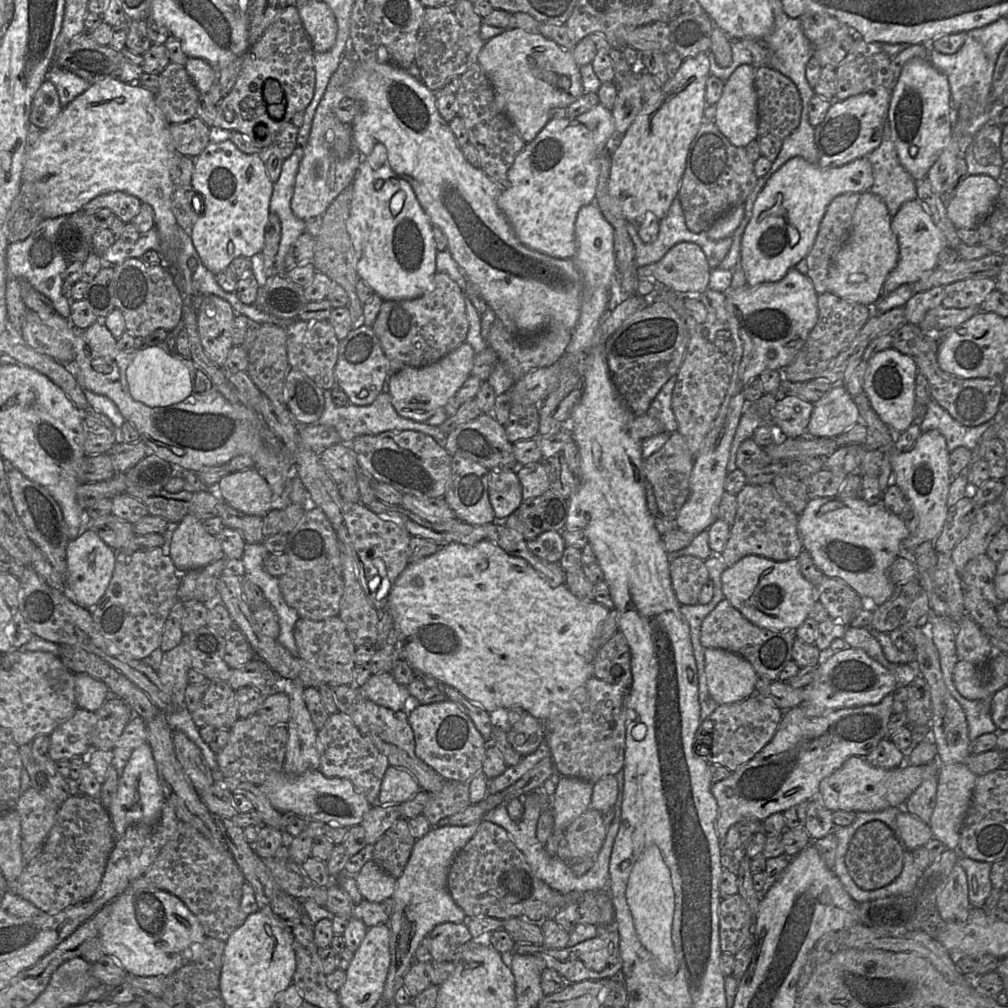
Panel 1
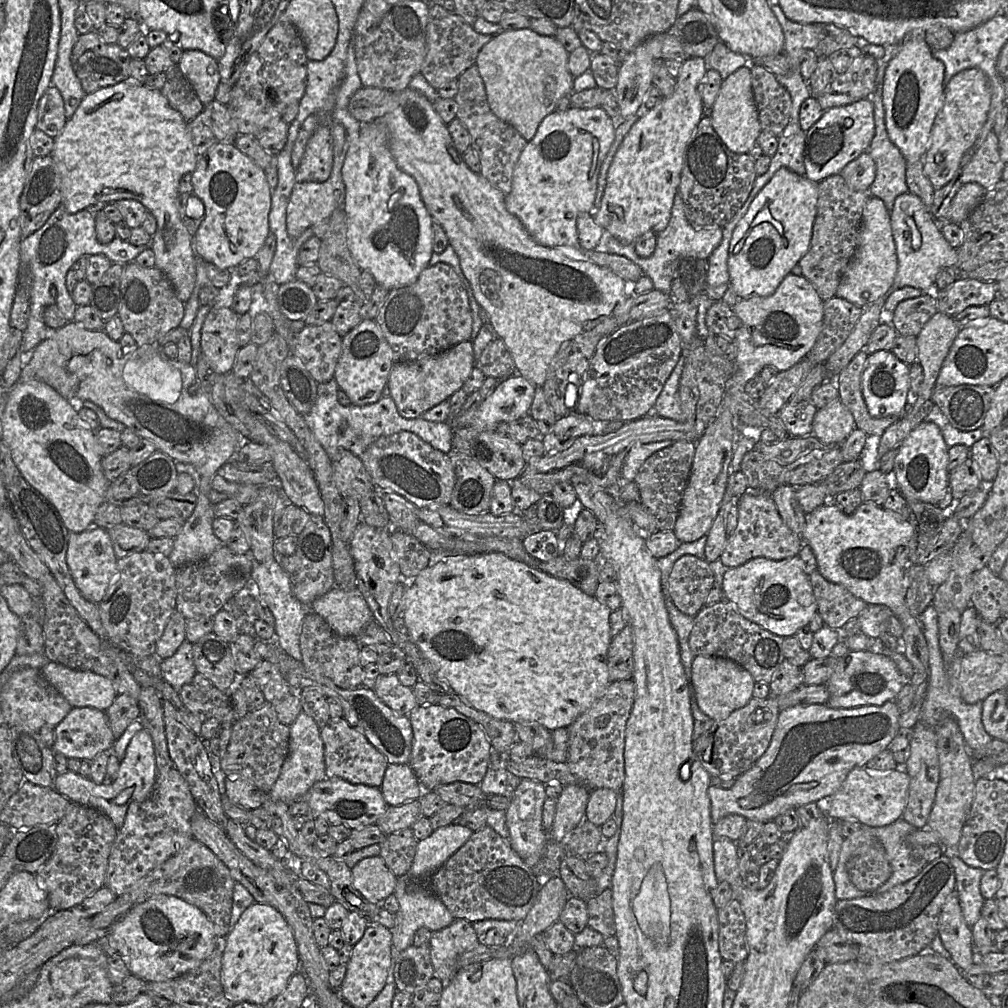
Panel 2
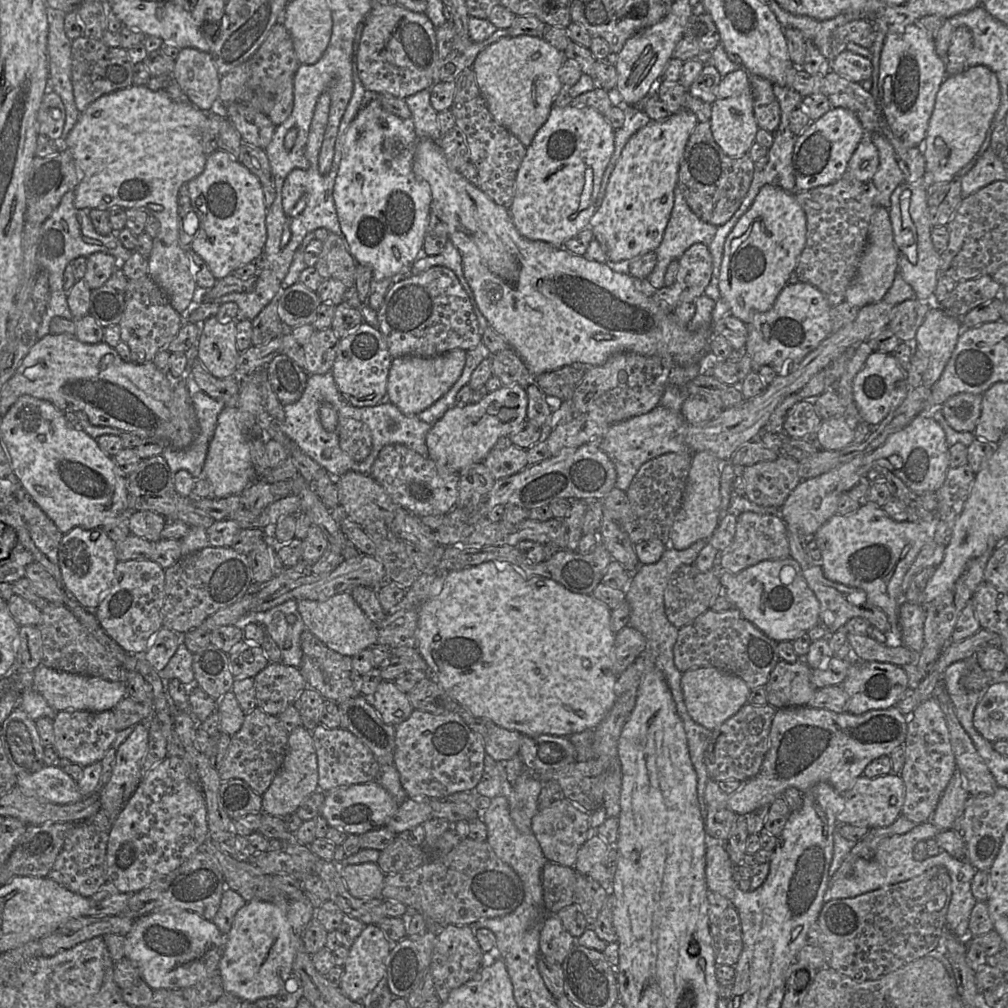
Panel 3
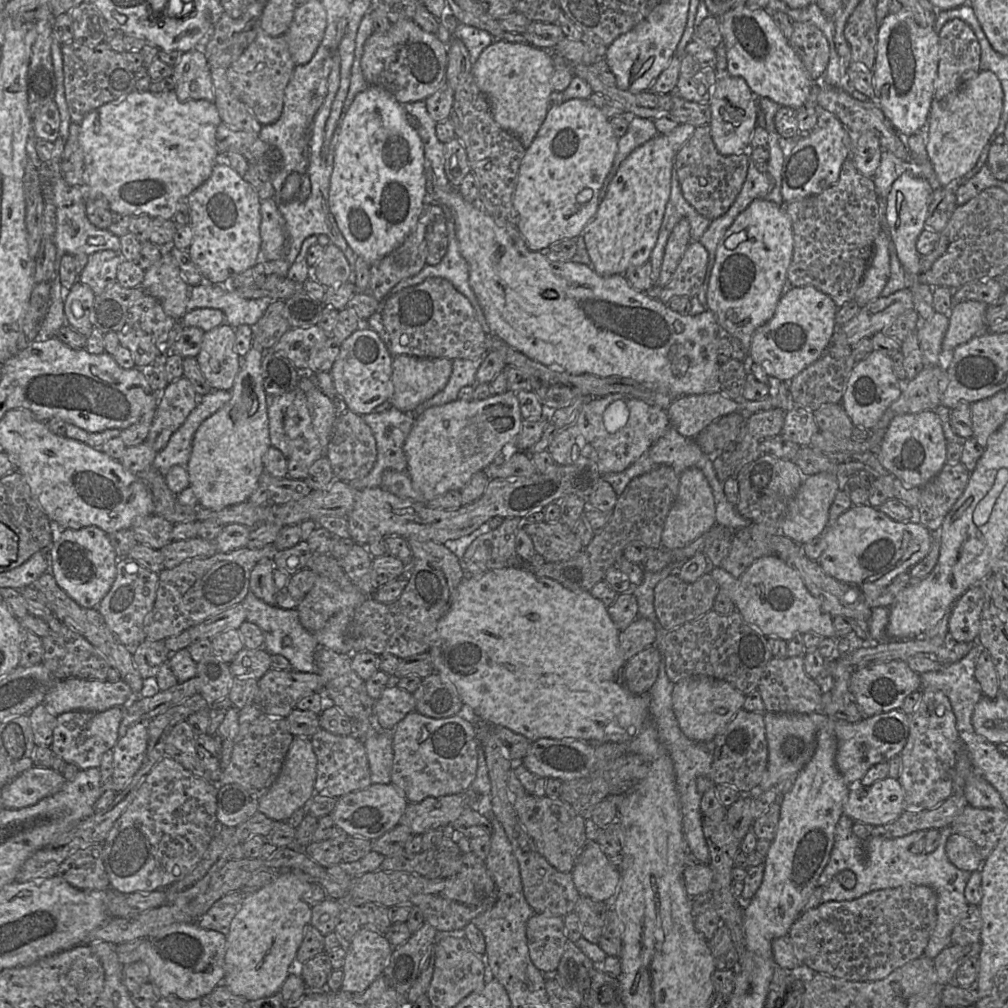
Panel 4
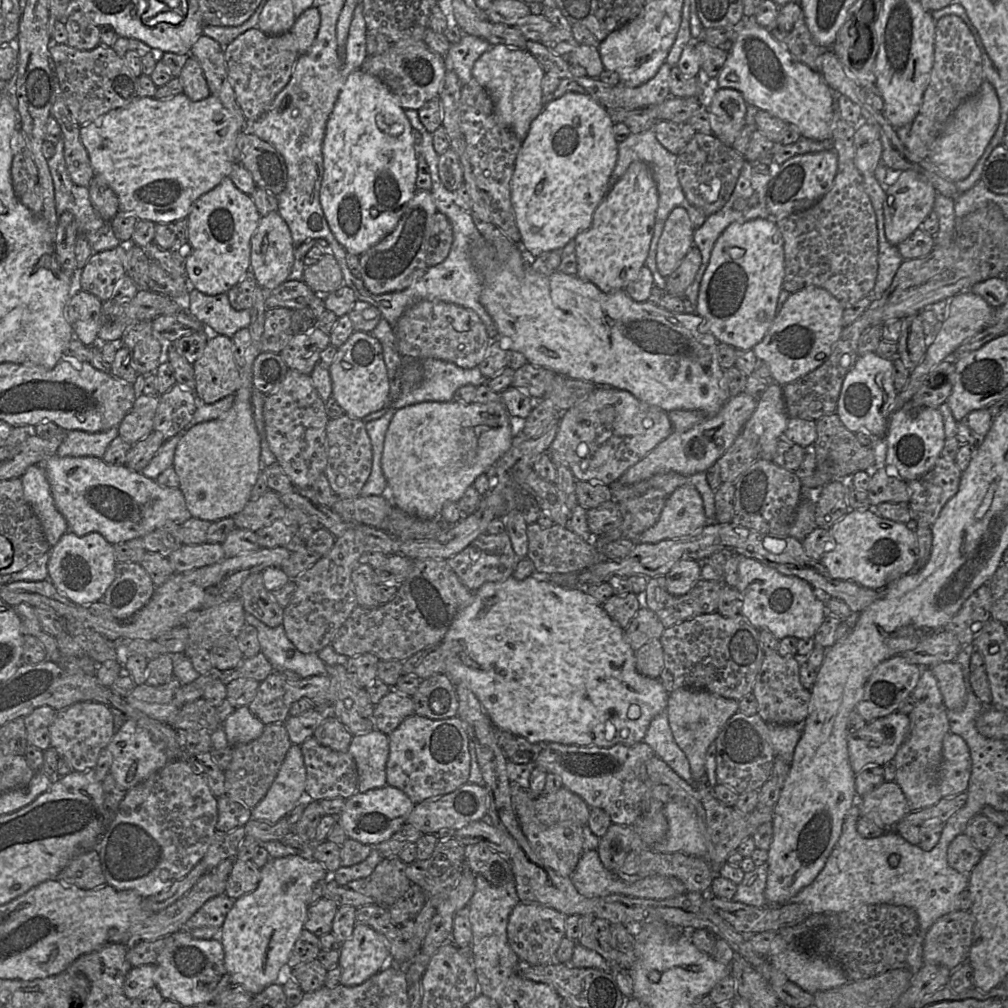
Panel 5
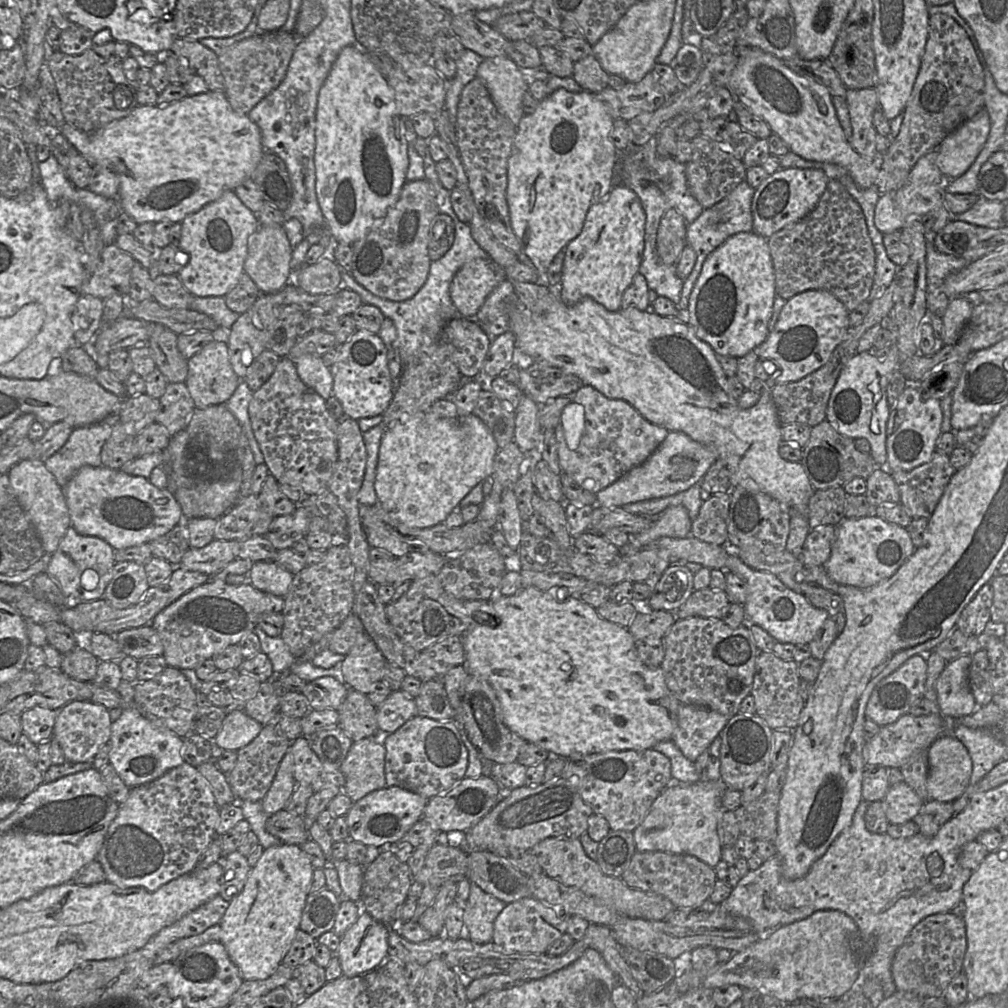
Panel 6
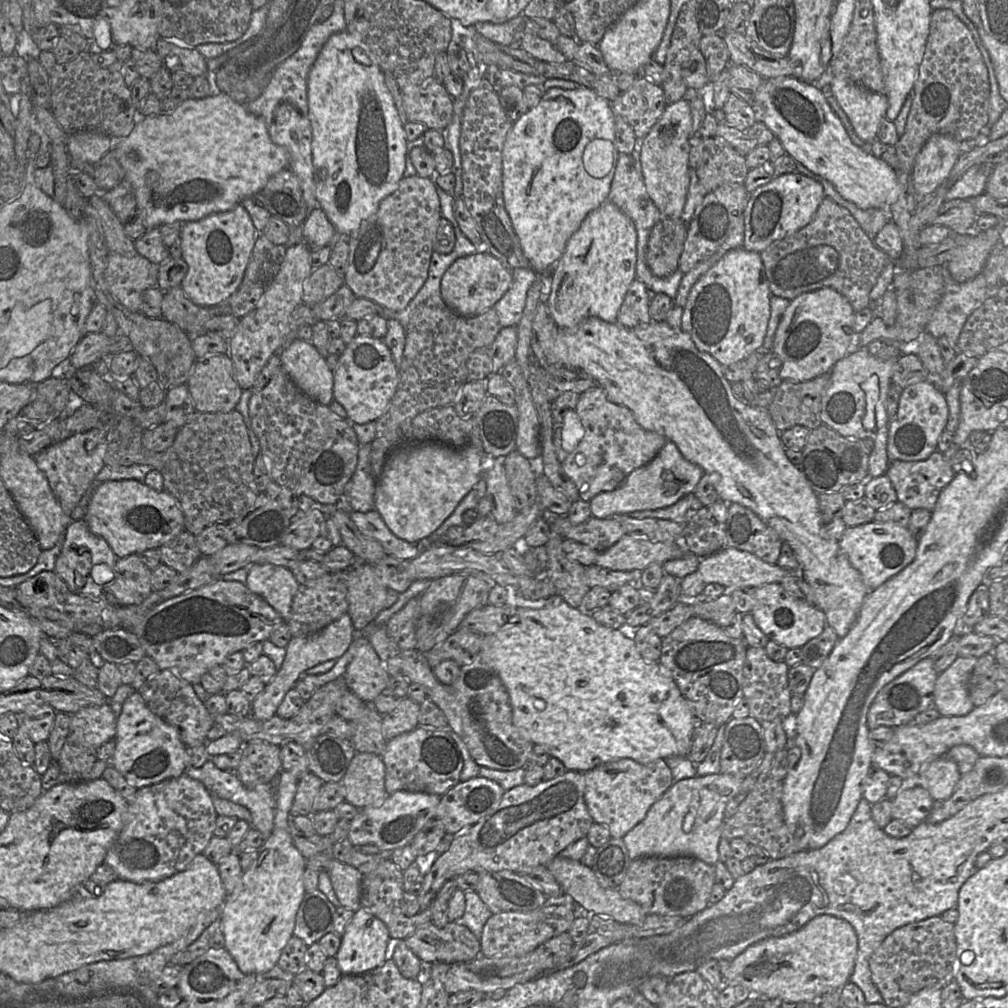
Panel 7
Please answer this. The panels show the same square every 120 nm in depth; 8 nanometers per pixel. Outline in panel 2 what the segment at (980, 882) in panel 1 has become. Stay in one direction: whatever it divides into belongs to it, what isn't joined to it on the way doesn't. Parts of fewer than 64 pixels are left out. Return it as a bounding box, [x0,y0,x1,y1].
[949,851,985,927]

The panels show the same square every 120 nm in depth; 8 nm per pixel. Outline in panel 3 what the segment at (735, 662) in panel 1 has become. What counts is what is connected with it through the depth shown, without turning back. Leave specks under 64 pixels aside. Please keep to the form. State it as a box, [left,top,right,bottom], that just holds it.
[681,667,750,731]

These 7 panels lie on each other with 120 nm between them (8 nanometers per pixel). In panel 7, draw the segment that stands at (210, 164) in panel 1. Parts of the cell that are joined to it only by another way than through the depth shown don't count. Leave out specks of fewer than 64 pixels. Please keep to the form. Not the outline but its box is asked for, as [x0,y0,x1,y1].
[180,203,264,307]

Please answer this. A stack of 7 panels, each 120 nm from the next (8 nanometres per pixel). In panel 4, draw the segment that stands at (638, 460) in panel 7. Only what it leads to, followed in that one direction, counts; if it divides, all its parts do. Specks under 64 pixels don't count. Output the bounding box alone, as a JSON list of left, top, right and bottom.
[546,394,670,476]

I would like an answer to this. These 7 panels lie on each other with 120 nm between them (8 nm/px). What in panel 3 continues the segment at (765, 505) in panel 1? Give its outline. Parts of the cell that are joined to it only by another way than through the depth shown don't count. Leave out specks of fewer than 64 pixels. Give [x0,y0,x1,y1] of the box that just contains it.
[715,511,790,573]

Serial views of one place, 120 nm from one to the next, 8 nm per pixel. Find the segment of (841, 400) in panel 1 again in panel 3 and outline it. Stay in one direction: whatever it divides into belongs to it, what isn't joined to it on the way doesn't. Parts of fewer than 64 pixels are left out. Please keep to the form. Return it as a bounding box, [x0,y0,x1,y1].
[815,417,853,450]

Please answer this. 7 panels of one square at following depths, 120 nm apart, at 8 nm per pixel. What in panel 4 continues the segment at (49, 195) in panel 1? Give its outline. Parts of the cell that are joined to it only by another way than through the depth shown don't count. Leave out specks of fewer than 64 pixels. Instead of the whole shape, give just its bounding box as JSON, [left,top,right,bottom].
[78,90,225,321]

